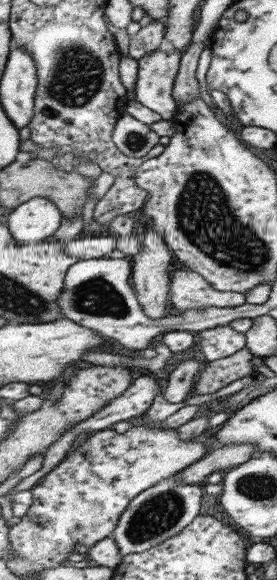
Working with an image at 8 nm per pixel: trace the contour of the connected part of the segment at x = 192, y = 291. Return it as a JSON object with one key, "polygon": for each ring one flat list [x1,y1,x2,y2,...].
{"polygon":[[176,264,170,272,168,287,167,305,171,312,203,307,232,307,244,303,244,293,215,290,202,276]]}

